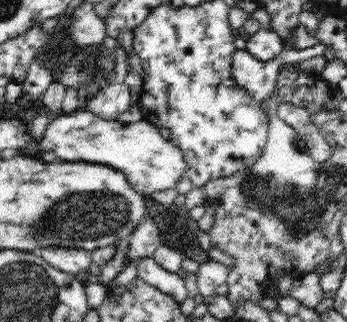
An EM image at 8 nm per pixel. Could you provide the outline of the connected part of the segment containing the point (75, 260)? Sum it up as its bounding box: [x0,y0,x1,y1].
[38,248,92,279]

